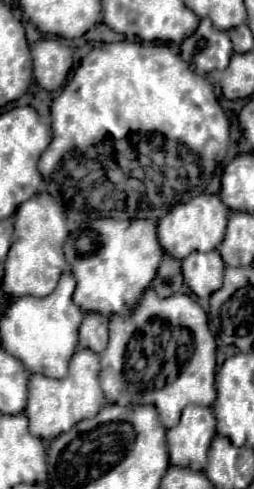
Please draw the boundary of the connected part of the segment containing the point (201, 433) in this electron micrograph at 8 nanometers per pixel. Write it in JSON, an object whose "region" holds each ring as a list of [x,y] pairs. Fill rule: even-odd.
{"region":[[[185,407],[179,425],[167,431],[171,465],[187,467],[191,471],[203,471],[207,465],[207,451],[213,435],[215,415],[211,407]]]}

